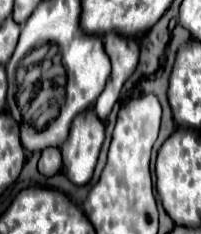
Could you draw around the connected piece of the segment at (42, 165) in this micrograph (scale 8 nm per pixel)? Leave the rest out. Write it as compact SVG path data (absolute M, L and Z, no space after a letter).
M45 148L39 158L39 172L43 176L55 176L61 172L61 154L59 148Z

